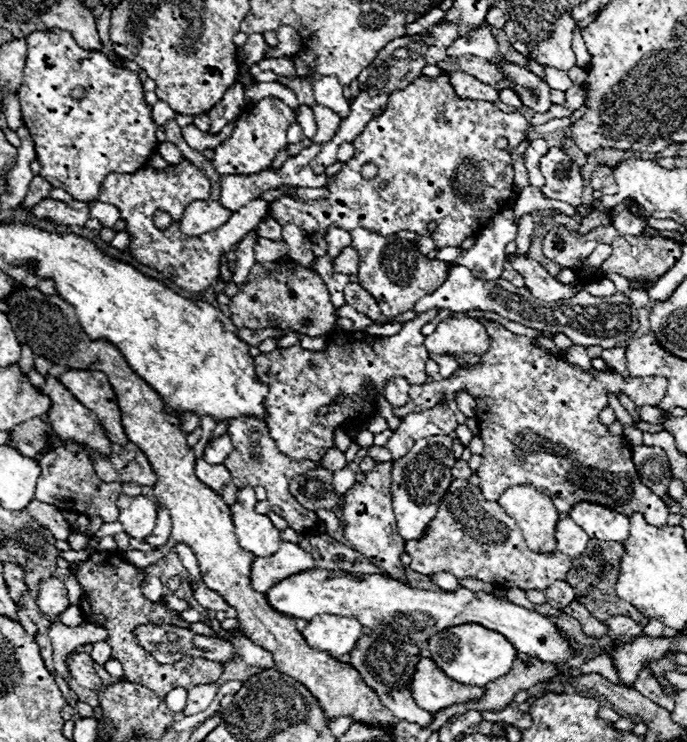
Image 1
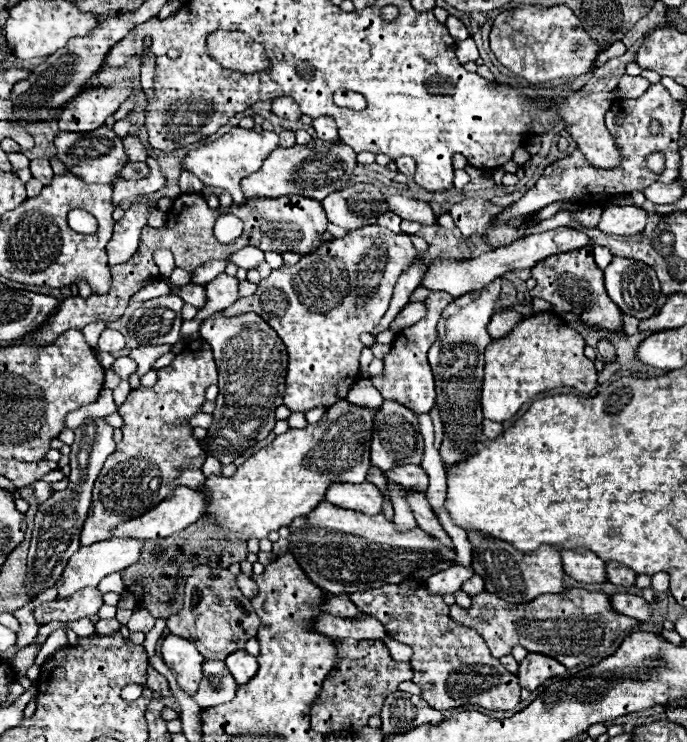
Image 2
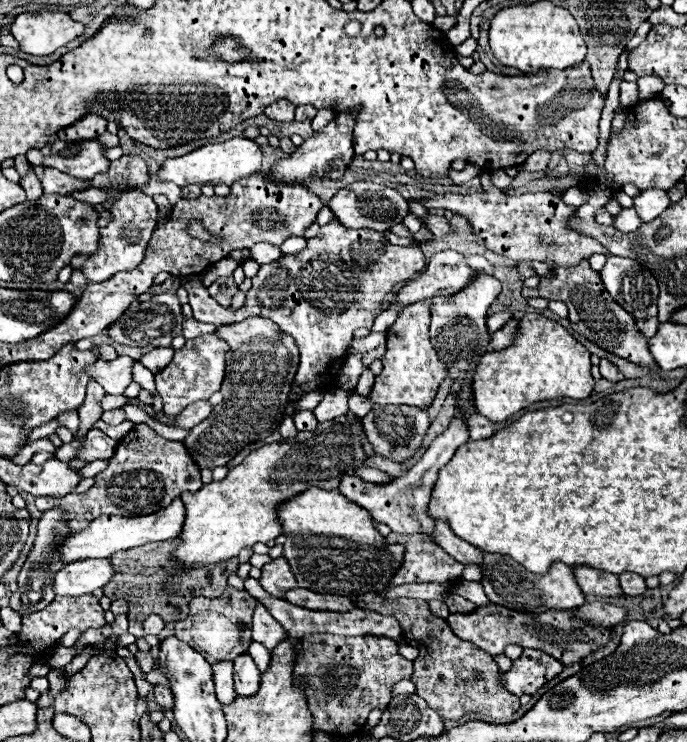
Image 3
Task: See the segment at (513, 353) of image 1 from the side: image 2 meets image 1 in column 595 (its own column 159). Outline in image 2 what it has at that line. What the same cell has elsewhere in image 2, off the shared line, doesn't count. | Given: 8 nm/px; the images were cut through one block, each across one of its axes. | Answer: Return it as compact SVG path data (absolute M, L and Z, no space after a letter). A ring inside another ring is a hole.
M198 338L188 342L184 352L180 352L170 366L158 370L158 382L152 388L140 386L128 394L126 402L118 410L124 420L124 440L116 446L116 452L108 456L94 482L90 512L80 536L82 546L108 540L114 526L146 514L170 496L176 486L196 490L204 484L206 476L184 476L200 474L206 460L204 450L200 450L200 440L192 436L194 428L188 420L202 412L202 404L206 400L204 390L216 382L218 372L212 350Z

